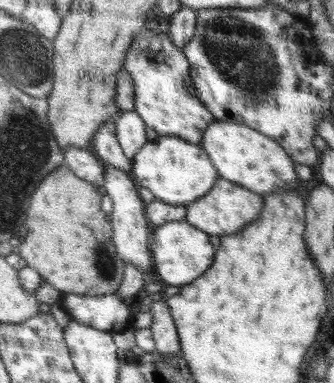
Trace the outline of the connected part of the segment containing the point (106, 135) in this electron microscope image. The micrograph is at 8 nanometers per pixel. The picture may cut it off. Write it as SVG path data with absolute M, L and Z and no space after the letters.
M114 121L106 122L98 128L93 137L91 149L103 165L107 163L107 165L113 165L116 169L130 173L132 161L123 154L123 149L116 139Z

